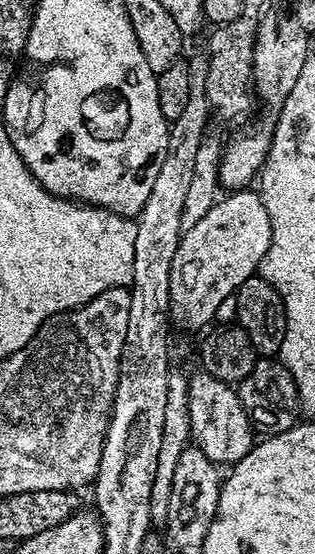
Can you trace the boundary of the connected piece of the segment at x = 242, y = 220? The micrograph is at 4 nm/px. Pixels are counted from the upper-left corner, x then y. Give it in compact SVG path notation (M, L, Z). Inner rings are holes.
M239 189L219 200L196 225L181 232L170 265L168 311L172 319L186 331L209 328L222 302L261 266L269 244L270 222L257 190Z

